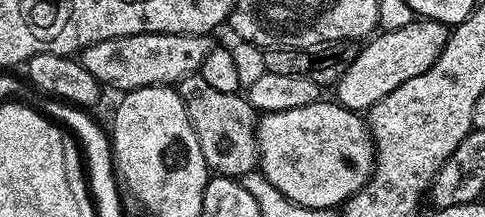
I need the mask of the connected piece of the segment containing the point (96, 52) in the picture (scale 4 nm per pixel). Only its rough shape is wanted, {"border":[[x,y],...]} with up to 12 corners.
{"border":[[211,35],[94,42],[82,62],[121,94],[199,73]]}

